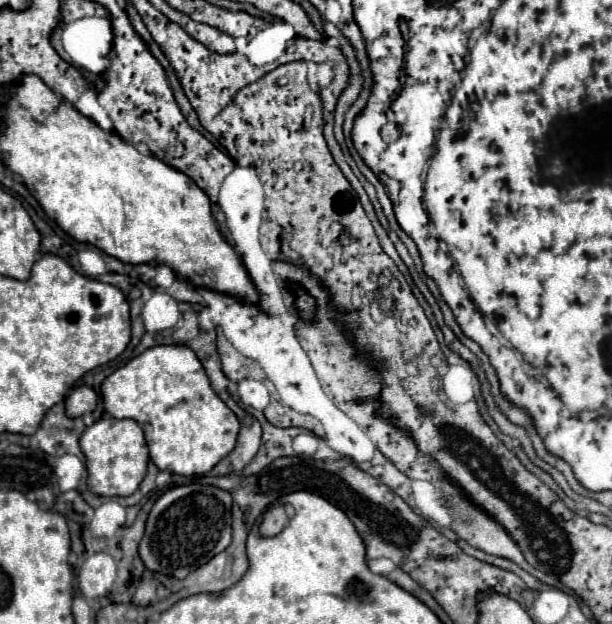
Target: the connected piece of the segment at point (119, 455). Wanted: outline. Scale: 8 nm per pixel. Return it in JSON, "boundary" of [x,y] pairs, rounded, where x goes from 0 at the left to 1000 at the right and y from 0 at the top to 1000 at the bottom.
{"boundary":[[[170,667],[144,683],[131,702],[131,718],[141,731],[144,782],[160,795],[212,795],[239,763],[242,715],[225,676]]]}

